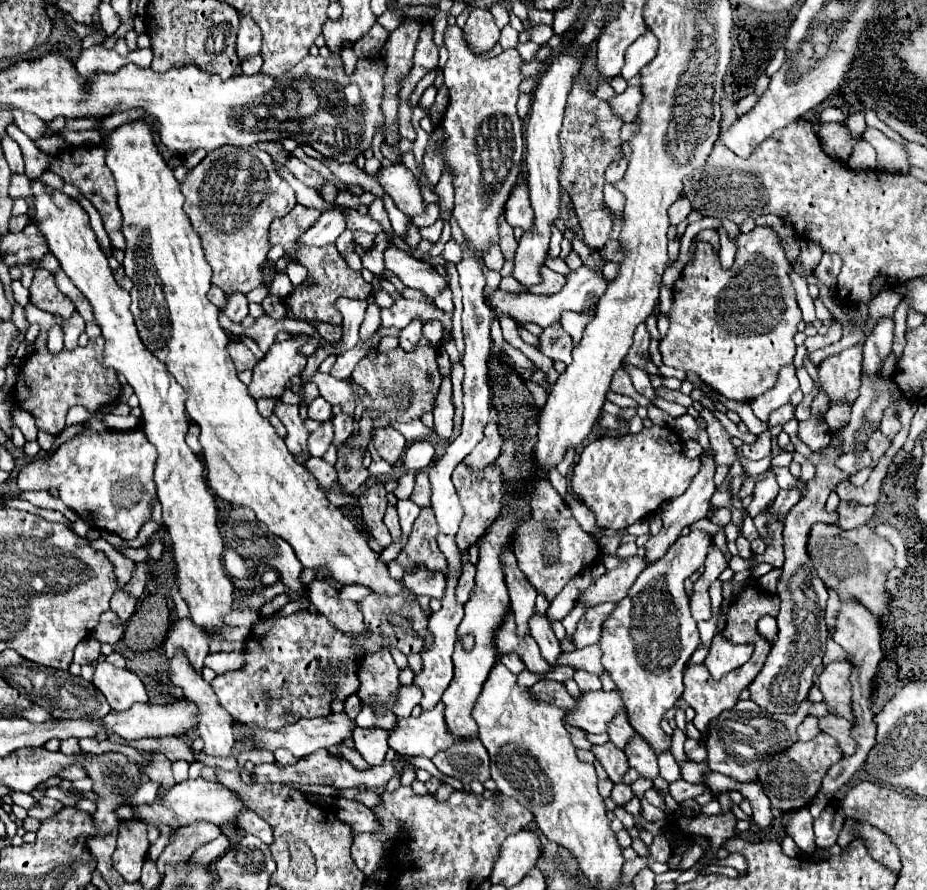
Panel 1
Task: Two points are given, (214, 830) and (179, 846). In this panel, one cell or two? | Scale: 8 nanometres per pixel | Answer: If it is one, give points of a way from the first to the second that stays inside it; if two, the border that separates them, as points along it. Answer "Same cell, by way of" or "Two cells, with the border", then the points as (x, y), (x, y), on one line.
Same cell, by way of (196, 837)

